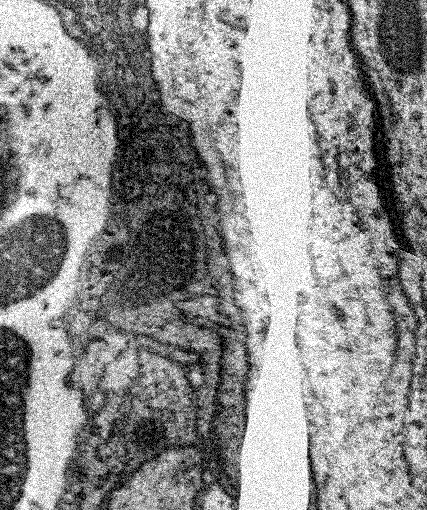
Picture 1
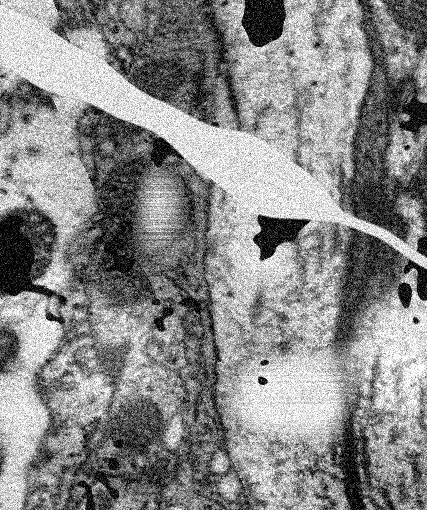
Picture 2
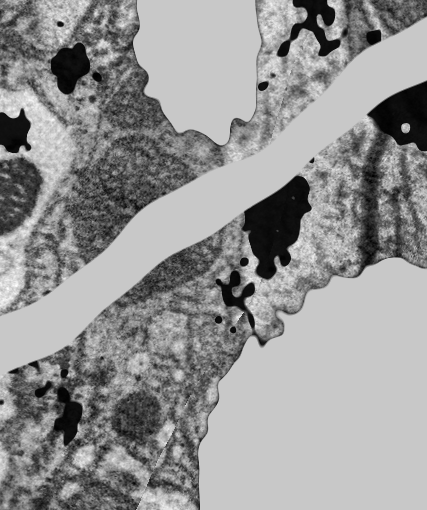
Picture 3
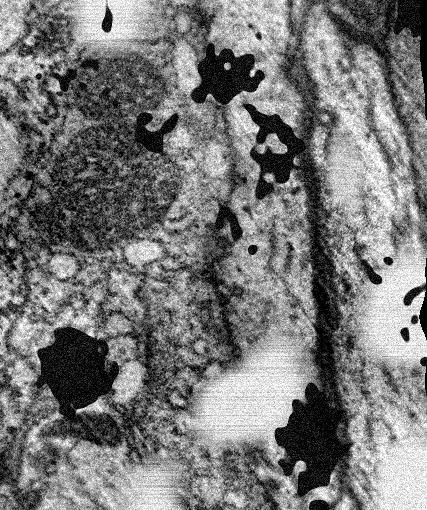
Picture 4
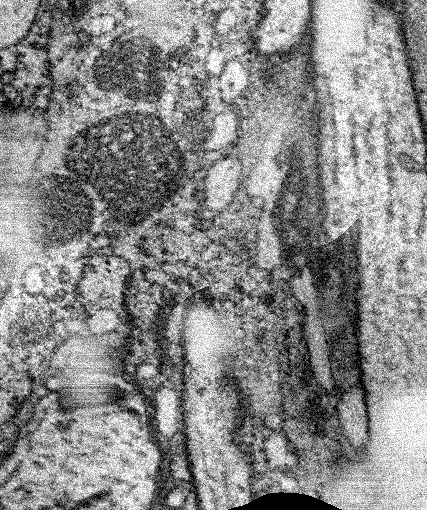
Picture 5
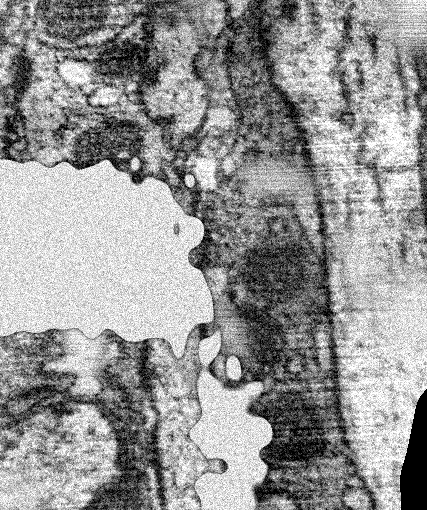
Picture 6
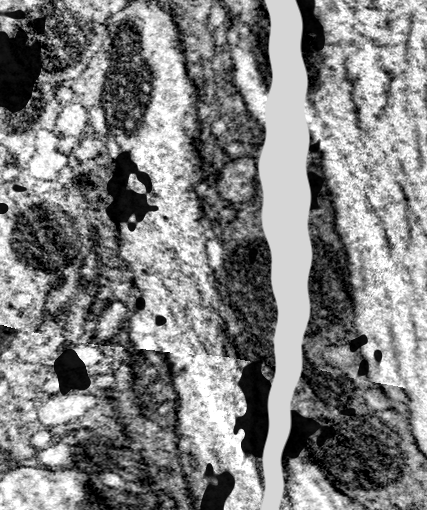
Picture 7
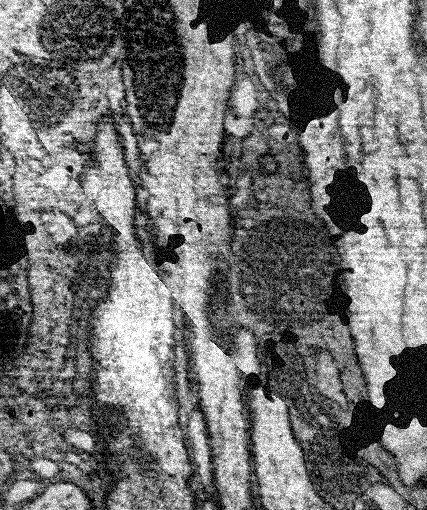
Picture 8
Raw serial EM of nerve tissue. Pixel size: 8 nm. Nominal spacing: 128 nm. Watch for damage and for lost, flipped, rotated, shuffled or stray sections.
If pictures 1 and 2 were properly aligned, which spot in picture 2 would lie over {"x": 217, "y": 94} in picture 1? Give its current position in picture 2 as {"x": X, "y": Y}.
{"x": 278, "y": 48}

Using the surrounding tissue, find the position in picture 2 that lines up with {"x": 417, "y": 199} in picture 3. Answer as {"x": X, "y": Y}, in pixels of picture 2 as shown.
{"x": 391, "y": 180}

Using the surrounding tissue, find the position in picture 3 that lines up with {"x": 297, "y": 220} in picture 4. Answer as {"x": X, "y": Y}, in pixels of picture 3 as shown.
{"x": 349, "y": 245}

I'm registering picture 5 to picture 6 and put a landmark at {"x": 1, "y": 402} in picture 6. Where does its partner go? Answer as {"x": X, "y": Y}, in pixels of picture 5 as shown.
{"x": 26, "y": 380}

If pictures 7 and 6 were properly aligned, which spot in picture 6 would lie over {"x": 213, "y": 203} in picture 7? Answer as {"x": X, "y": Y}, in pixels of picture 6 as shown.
{"x": 234, "y": 182}

